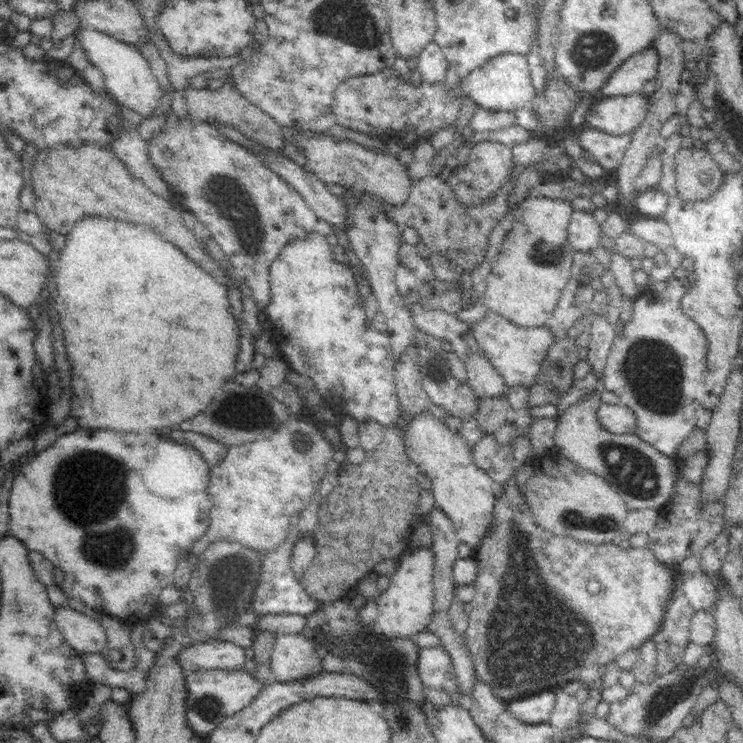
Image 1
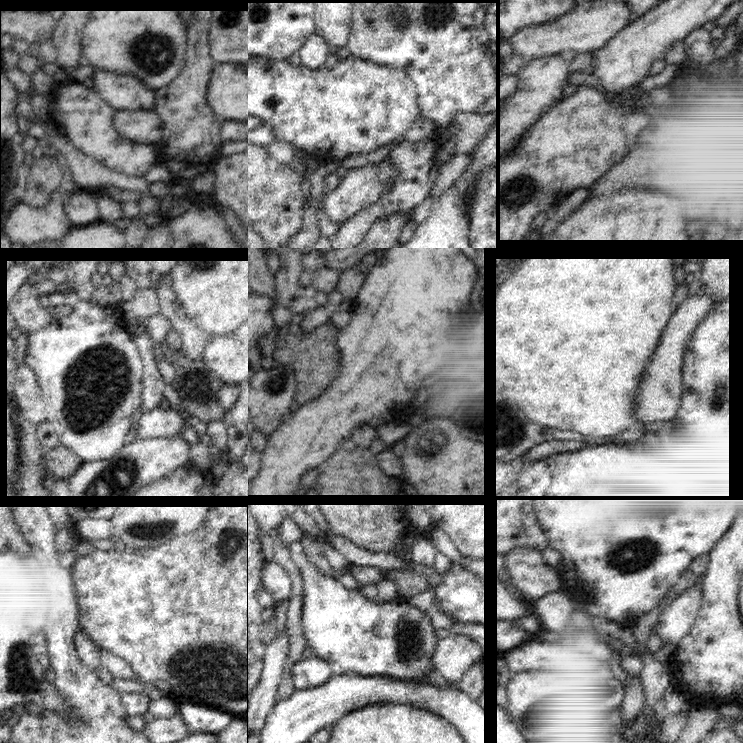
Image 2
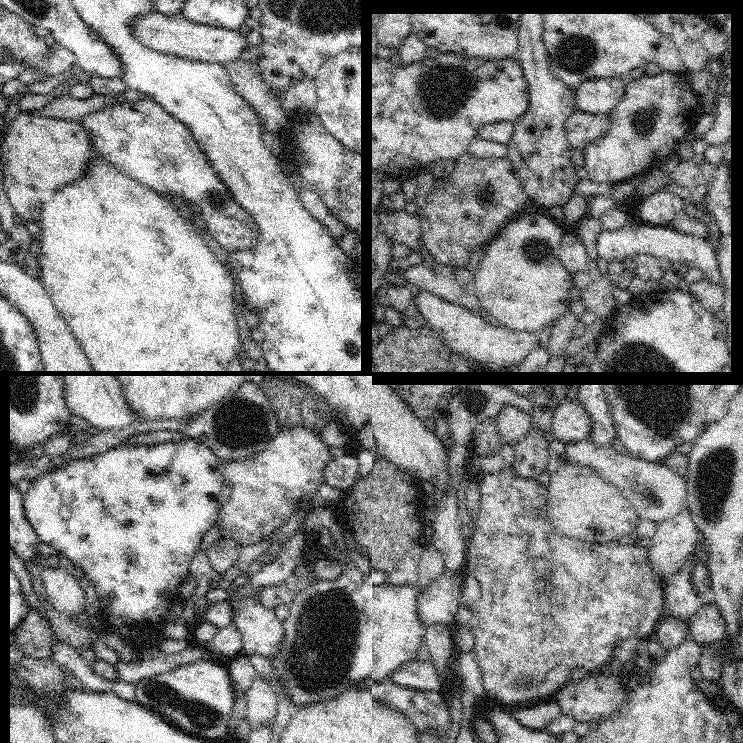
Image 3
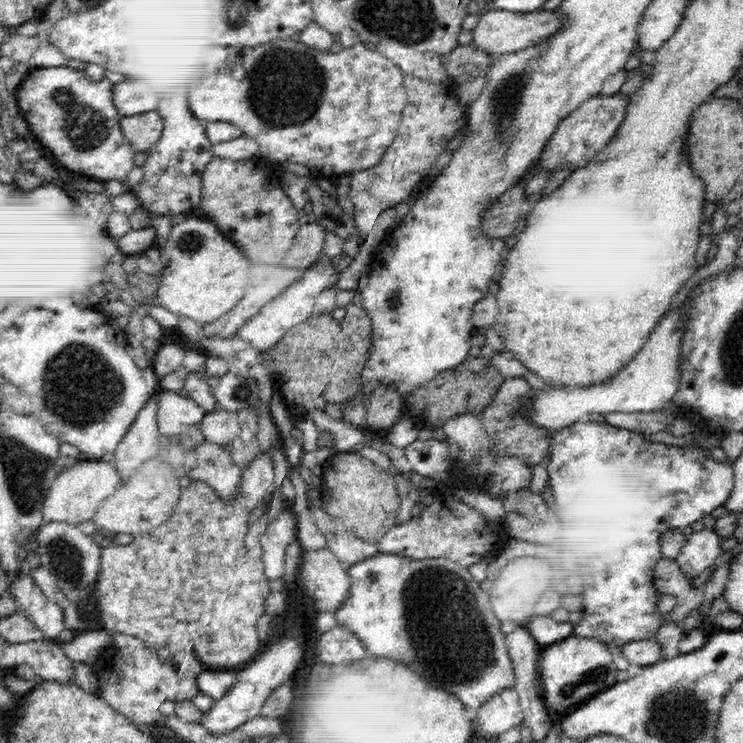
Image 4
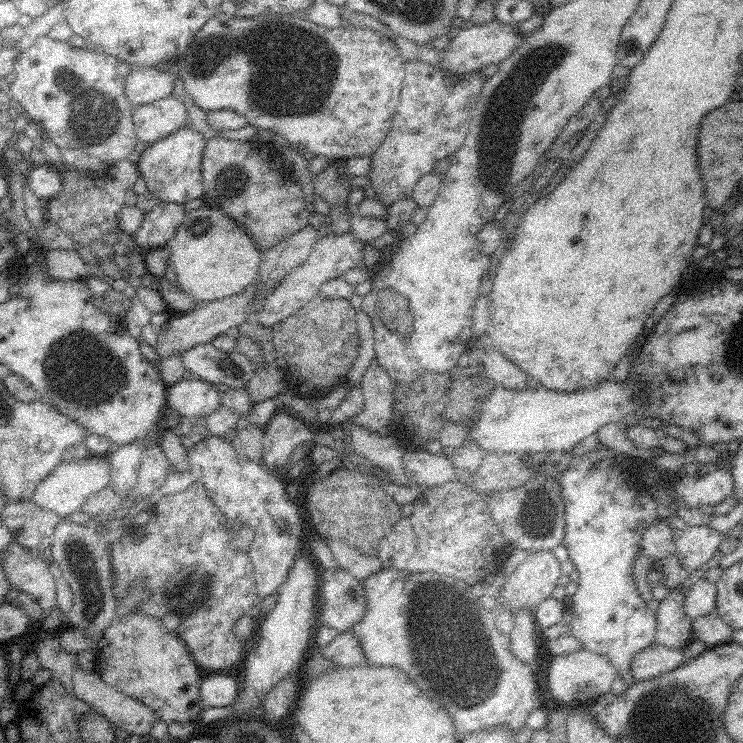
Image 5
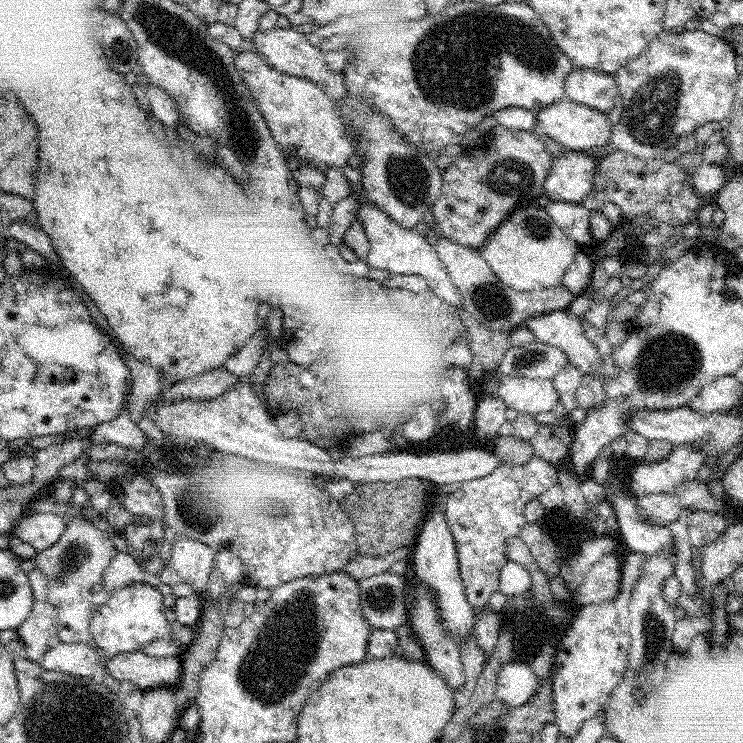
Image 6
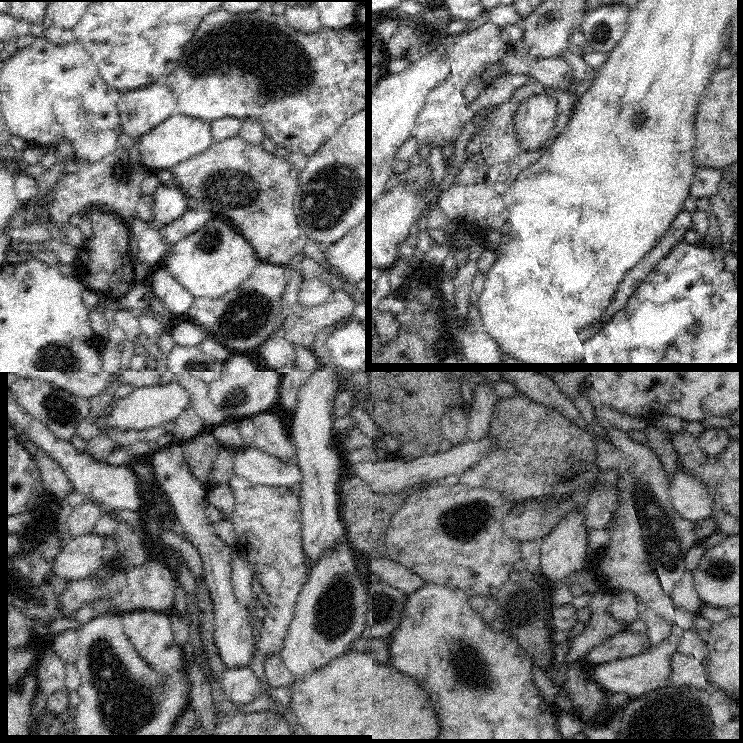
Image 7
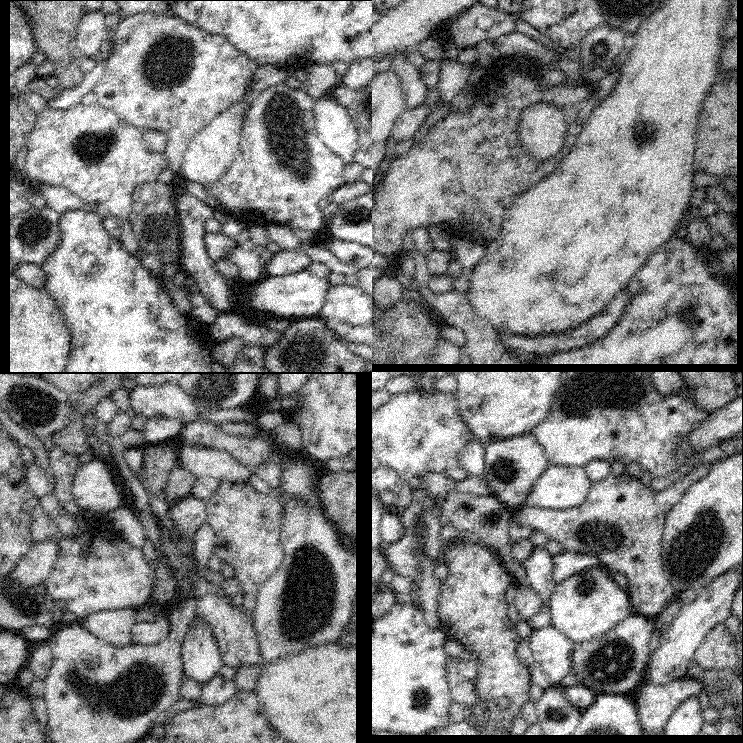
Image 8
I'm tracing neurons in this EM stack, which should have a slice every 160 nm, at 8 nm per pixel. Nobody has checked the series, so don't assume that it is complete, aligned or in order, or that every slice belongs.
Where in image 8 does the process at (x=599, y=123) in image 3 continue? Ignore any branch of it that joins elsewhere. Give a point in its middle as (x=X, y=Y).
(x=560, y=487)

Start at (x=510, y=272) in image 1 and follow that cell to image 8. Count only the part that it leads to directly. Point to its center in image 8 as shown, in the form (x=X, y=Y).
(x=590, y=604)

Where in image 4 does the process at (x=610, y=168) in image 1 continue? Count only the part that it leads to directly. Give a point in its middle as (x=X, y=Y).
(x=75, y=119)

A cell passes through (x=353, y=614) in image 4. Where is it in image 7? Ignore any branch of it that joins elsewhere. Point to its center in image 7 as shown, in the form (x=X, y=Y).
(x=481, y=682)

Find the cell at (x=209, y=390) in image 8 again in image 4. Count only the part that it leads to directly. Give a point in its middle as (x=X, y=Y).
(x=175, y=415)

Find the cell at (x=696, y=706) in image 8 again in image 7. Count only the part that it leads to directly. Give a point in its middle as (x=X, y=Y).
(x=322, y=467)

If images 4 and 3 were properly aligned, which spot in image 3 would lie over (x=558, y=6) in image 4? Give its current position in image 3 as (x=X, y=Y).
(x=179, y=18)

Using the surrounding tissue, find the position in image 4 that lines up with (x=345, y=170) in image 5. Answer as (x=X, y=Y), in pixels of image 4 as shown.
(x=339, y=183)

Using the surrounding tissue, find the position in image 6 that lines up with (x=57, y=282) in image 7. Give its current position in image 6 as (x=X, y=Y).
(x=683, y=268)

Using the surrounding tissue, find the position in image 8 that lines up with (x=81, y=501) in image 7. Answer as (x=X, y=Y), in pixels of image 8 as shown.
(x=53, y=499)

